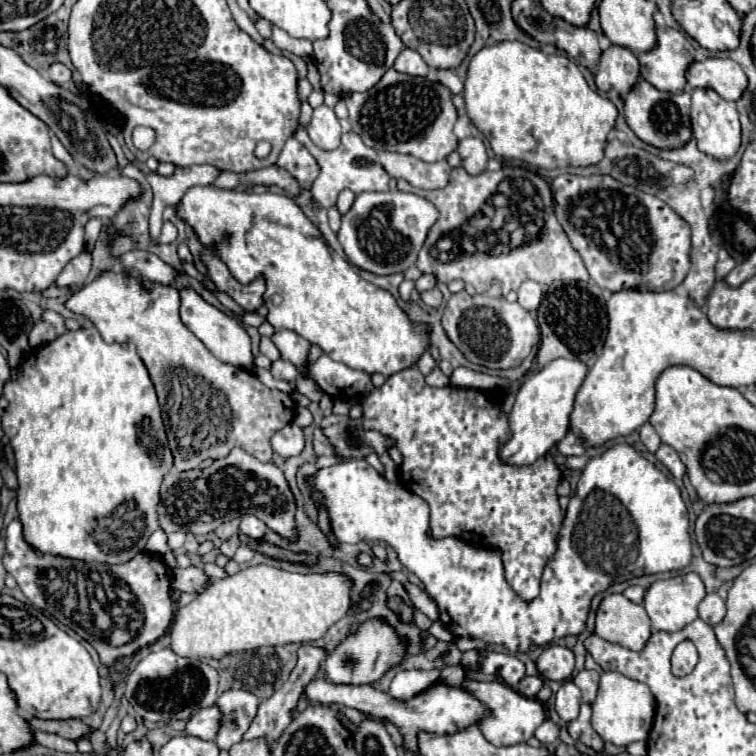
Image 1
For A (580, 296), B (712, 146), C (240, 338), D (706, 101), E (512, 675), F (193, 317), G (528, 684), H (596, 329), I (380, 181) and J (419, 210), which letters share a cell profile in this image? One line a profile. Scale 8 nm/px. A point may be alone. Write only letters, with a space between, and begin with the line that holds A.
A H
B D
C F
E
G
I
J

